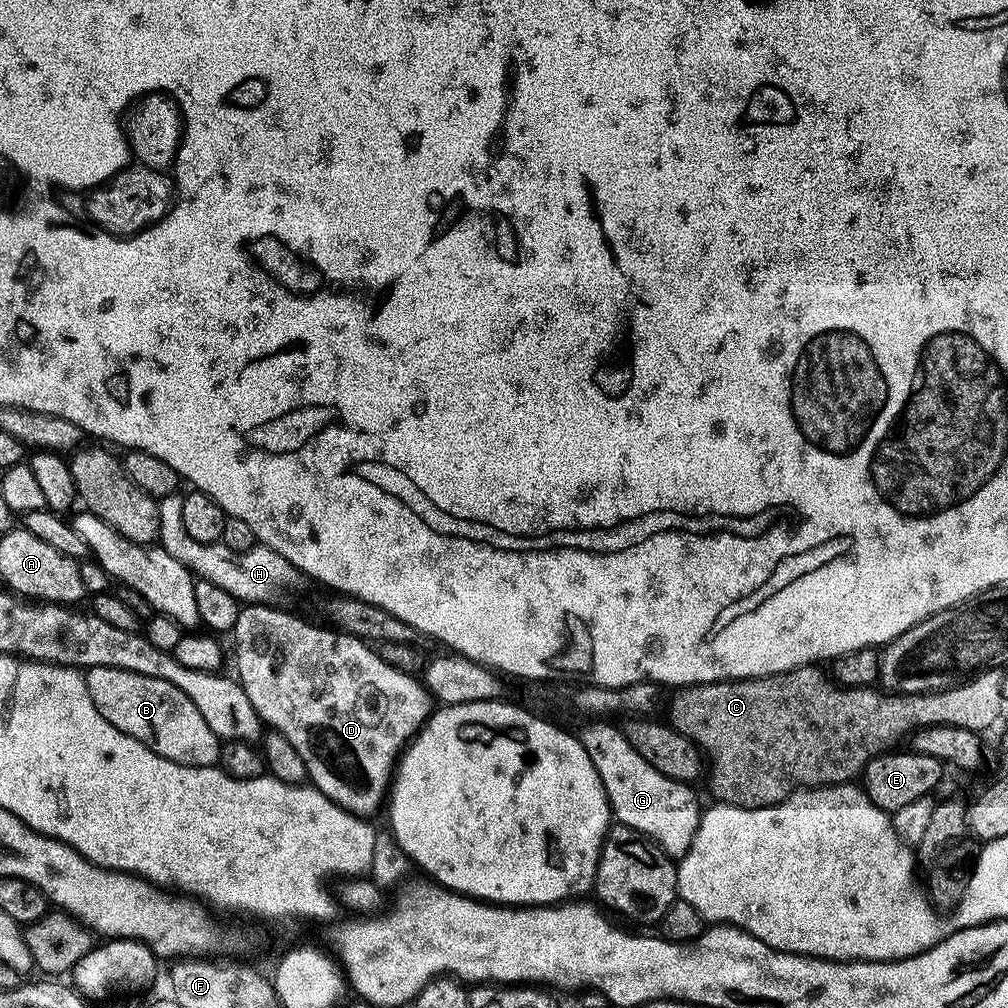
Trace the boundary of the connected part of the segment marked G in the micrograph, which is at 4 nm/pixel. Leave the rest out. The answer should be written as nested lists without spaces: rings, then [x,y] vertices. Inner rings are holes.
[[[588,722],[585,724],[588,725],[582,730],[579,729],[578,735],[586,754],[590,754],[590,758],[598,770],[598,778],[602,778],[602,786],[606,790],[606,798],[608,805],[612,808],[613,817],[619,823],[625,824],[626,827],[641,832],[668,856],[673,858],[685,856],[694,842],[694,834],[698,830],[702,815],[702,803],[700,804],[699,798],[696,797],[695,787],[692,784],[683,784],[677,780],[666,778],[666,774],[654,770],[654,766],[650,766],[650,762],[646,762],[646,758],[642,758],[642,754],[638,754],[638,750],[634,750],[634,746],[630,746],[623,731],[612,725],[615,723]]]

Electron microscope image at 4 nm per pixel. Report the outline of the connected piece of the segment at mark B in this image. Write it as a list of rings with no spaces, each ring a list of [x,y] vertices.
[[[98,666],[87,669],[84,677],[86,686],[90,690],[90,698],[94,698],[94,706],[98,706],[98,714],[110,722],[110,726],[118,726],[122,734],[130,734],[138,742],[142,742],[154,754],[166,758],[170,762],[178,762],[182,766],[191,768],[211,768],[220,763],[220,737],[206,726],[206,718],[198,714],[198,706],[178,690],[170,682],[162,682],[162,678],[150,678],[146,674],[134,674],[126,670],[118,670],[110,666]]]

